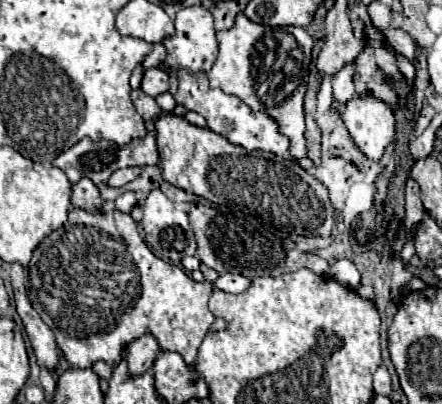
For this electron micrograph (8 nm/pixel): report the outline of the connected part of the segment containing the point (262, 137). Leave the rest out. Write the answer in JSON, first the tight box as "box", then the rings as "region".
{"box":[173,69,291,157],"region":[[[180,69],[177,78],[179,81],[178,90],[173,95],[177,104],[183,105],[188,111],[197,111],[199,115],[203,115],[207,121],[207,127],[211,131],[227,137],[231,143],[241,145],[247,151],[261,149],[261,151],[271,151],[271,153],[281,155],[281,157],[291,157],[291,153],[289,153],[291,141],[283,133],[279,133],[279,123],[273,117],[269,117],[263,111],[249,109],[235,95],[227,95],[221,89],[211,89],[207,83],[205,71],[193,73],[189,69]]]}

